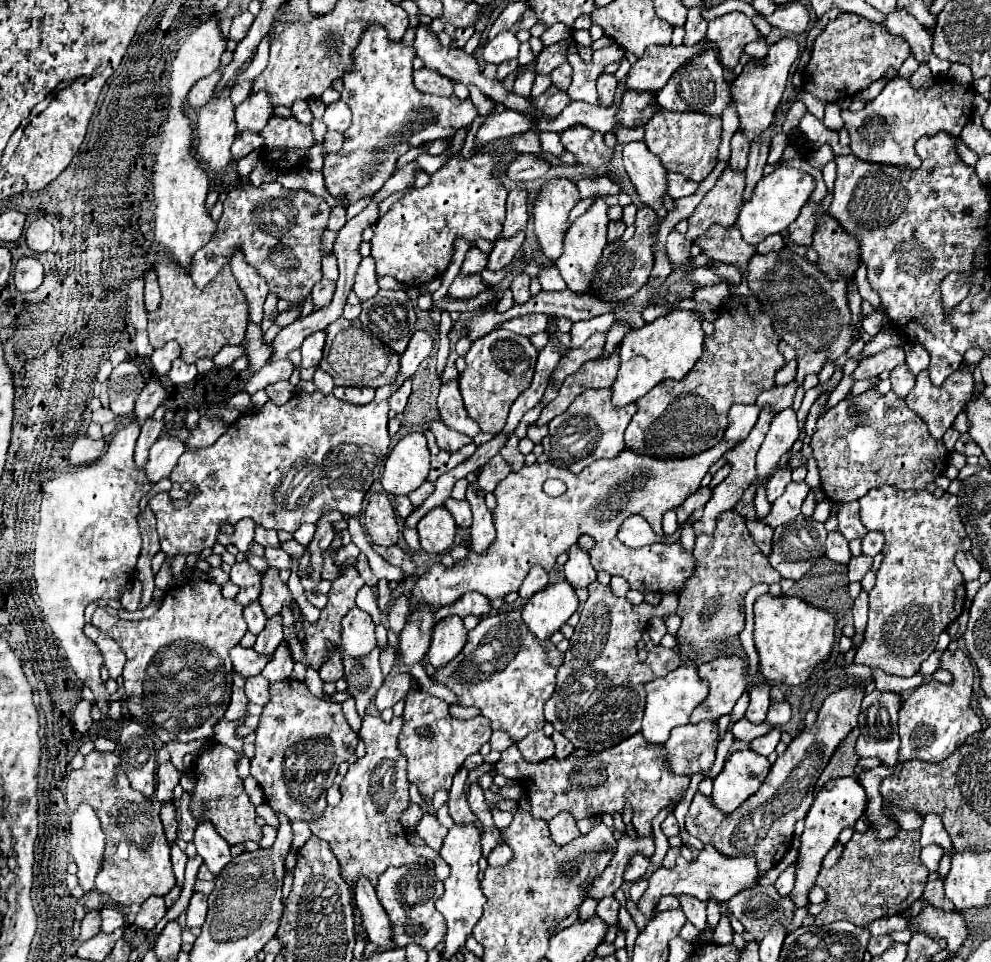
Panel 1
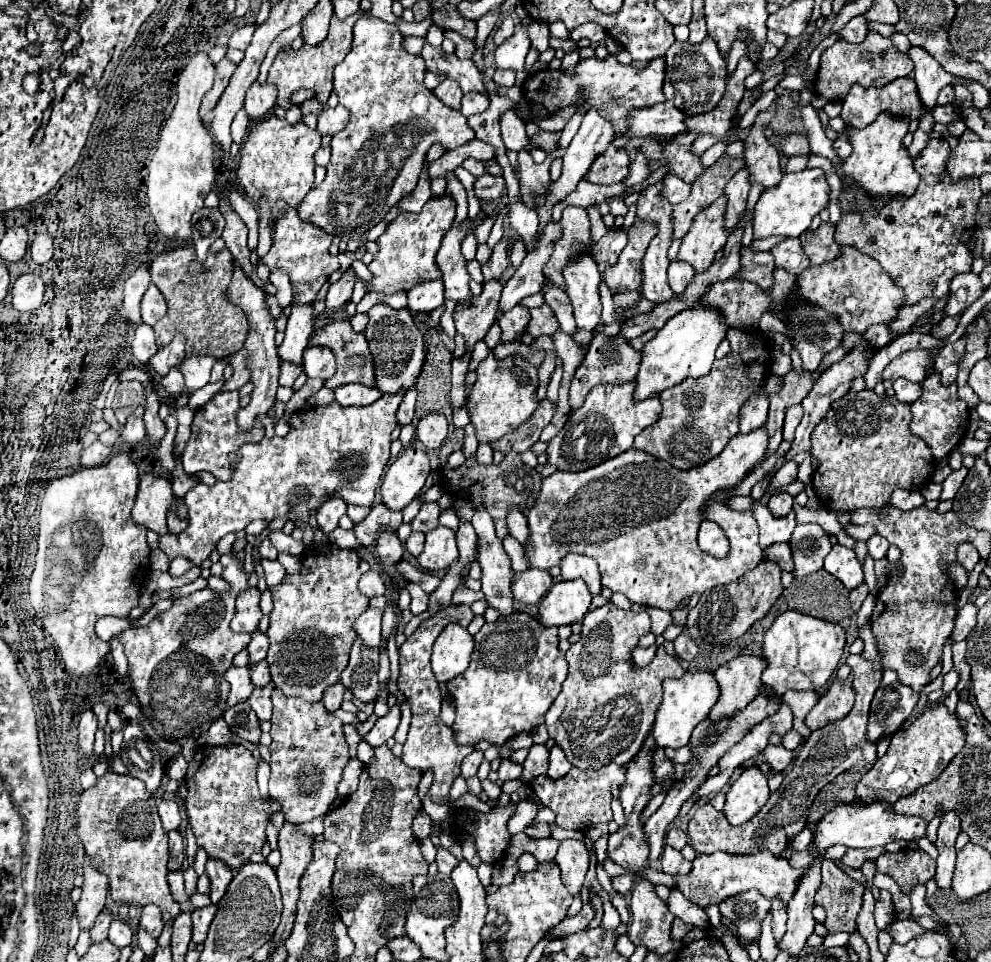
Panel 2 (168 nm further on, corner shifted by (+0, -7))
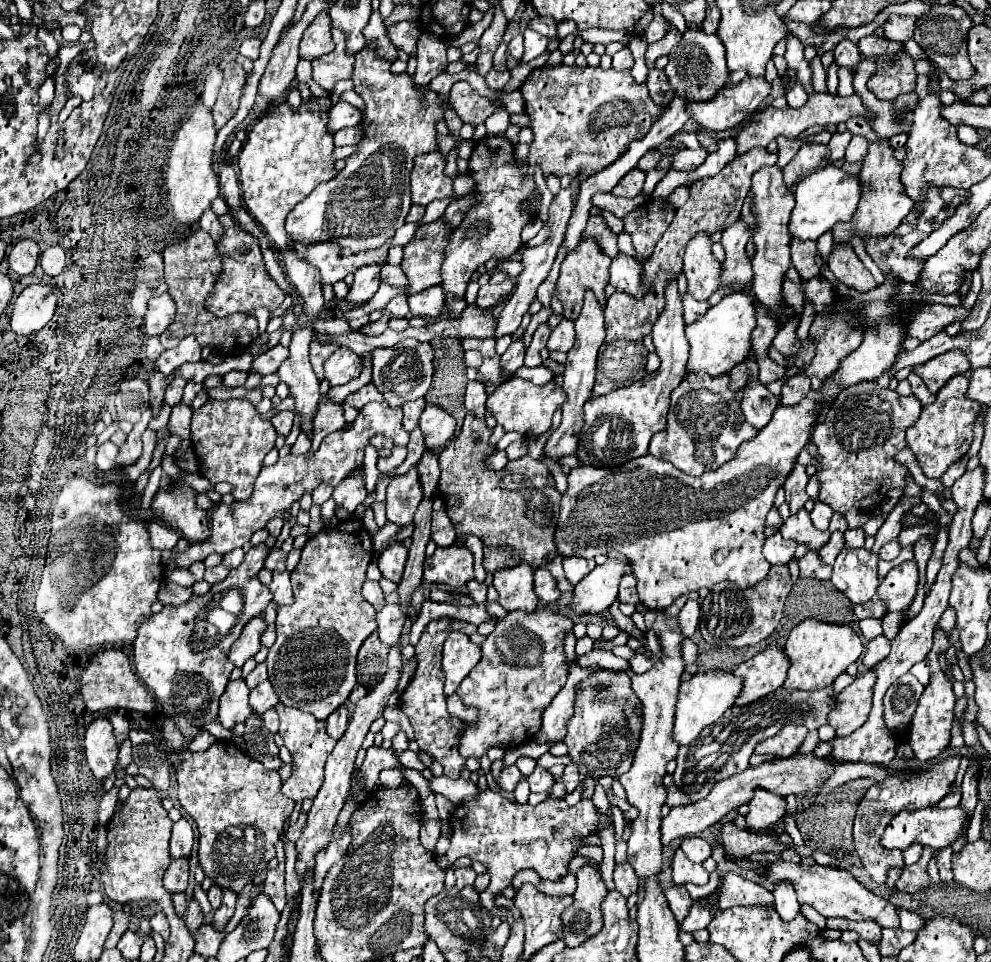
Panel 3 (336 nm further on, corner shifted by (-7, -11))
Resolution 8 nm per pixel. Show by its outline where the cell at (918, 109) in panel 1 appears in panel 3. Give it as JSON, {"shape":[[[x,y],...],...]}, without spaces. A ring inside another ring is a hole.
{"shape":[[[882,140],[880,144],[870,144],[868,148],[868,156],[864,158],[864,166],[860,172],[860,180],[866,186],[872,186],[872,190],[868,190],[858,204],[858,210],[854,214],[854,218],[848,224],[836,224],[832,228],[832,236],[834,236],[834,244],[846,244],[850,242],[852,236],[876,236],[876,238],[886,238],[886,234],[892,234],[892,230],[896,226],[900,226],[900,222],[908,216],[908,212],[912,210],[914,202],[906,196],[904,186],[900,182],[900,172],[902,172],[902,162],[898,162],[892,156],[892,148],[888,146],[886,140]]]}

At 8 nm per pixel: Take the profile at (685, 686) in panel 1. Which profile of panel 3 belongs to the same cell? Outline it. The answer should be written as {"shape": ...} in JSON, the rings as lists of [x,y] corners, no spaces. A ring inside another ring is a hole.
{"shape":[[[708,670],[692,676],[688,682],[680,684],[678,704],[676,704],[676,722],[674,722],[674,740],[678,744],[690,744],[698,734],[714,724],[722,714],[734,706],[738,694],[742,692],[742,678],[724,670]]]}

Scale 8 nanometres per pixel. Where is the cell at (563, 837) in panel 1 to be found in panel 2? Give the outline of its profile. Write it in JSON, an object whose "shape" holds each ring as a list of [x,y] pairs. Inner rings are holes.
{"shape":[[[561,840],[555,862],[561,868],[561,880],[571,894],[581,892],[585,872],[589,866],[589,852],[579,840]]]}

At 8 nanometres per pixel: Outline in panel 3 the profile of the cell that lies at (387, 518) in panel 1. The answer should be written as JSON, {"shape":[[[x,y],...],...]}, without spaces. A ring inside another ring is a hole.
{"shape":[[[394,544],[388,550],[384,550],[384,554],[378,560],[378,566],[380,566],[380,572],[386,580],[392,580],[396,584],[402,580],[406,554],[408,554],[408,550],[404,548],[404,544]]]}

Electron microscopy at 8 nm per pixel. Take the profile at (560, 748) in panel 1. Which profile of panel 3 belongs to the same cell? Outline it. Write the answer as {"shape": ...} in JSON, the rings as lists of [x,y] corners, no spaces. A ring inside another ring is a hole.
{"shape":[[[572,762],[572,764],[568,764],[568,766],[566,766],[566,770],[564,770],[564,776],[562,776],[562,784],[564,784],[564,790],[566,790],[566,794],[574,792],[574,790],[576,790],[576,786],[578,786],[578,782],[580,782],[578,766],[574,766],[574,762]]]}

